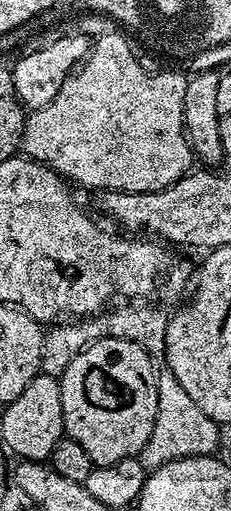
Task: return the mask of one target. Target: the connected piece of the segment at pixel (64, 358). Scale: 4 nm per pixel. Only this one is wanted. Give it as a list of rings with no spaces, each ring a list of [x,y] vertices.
[[[127,302],[124,304],[127,304],[124,308],[112,307],[110,310],[104,310],[94,316],[75,318],[70,322],[59,322],[48,327],[43,337],[43,349],[39,363],[42,375],[56,378],[62,376],[63,371],[69,366],[69,362],[73,362],[73,358],[77,358],[77,354],[84,352],[90,344],[95,344],[98,340],[108,340],[111,336],[118,340],[128,340],[139,344],[146,352],[151,353],[152,361],[162,361],[164,359],[168,313],[163,313],[159,308],[150,308],[147,305],[150,303],[147,302]]]

